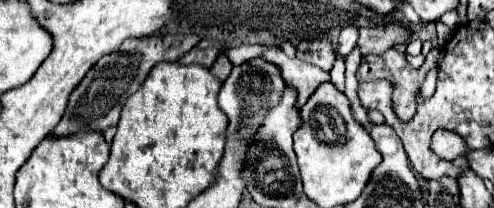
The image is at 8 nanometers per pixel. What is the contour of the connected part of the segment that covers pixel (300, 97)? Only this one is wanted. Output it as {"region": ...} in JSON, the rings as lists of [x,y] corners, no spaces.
{"region":[[[269,44],[269,50],[259,54],[259,58],[265,58],[271,64],[277,64],[281,68],[283,80],[297,90],[297,108],[301,108],[307,98],[313,94],[315,88],[319,88],[323,82],[329,82],[329,72],[323,72],[317,66],[299,62],[299,58],[285,56],[275,44]]]}

